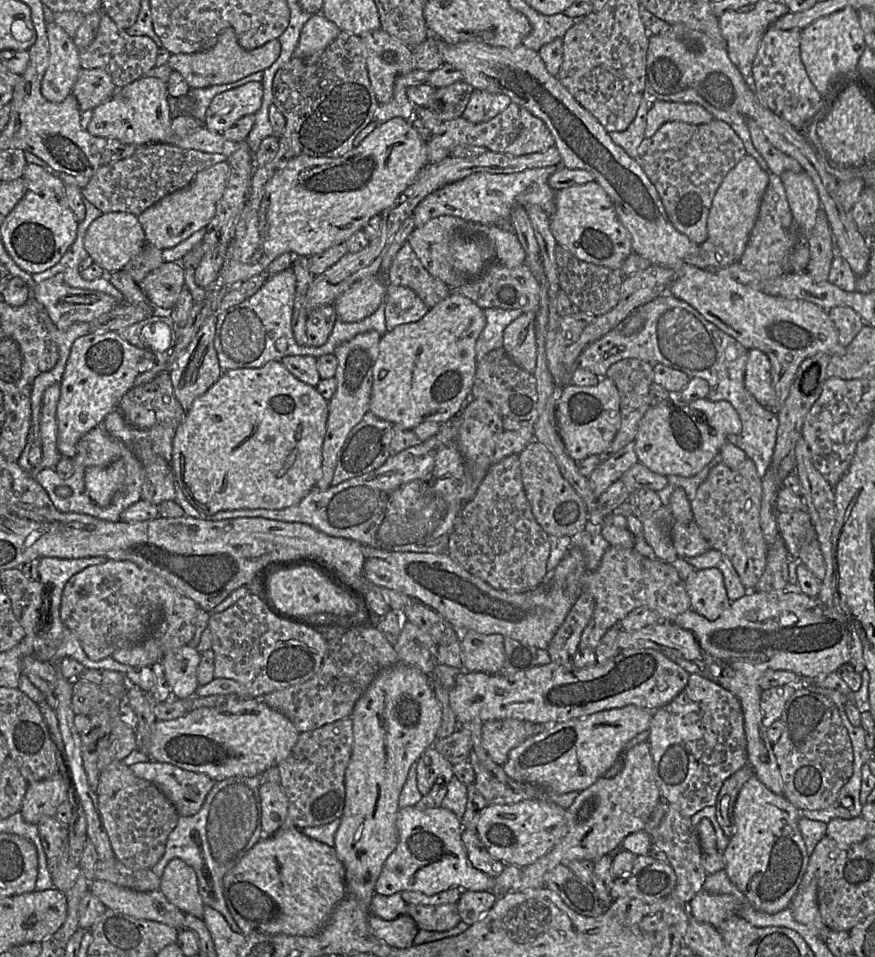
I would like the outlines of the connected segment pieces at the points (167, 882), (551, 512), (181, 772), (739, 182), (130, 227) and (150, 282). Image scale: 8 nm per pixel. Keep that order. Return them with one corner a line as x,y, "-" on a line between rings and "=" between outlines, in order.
175,858
166,864
160,875
159,891
185,914
202,918
205,904
199,893
197,877
184,861
=
533,440
518,454
521,478
531,511
548,535
573,537
585,529
588,510
577,492
562,476
552,453
543,443
=
157,761
129,766
132,773
154,784
174,806
179,816
193,816
201,809
214,781
202,773
=
747,154
727,173
713,198
707,220
708,241
721,246
734,260
746,248
768,183
769,173
=
128,212
103,213
90,224
84,236
84,249
106,272
122,270
145,243
145,233
138,217
=
164,262
147,274
138,286
154,307
169,316
185,286
184,267
177,262

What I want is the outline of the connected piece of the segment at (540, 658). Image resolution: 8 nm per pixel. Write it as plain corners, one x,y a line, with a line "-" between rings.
504,638
505,662
498,674
513,678
535,666
549,663
548,651
526,645
512,638

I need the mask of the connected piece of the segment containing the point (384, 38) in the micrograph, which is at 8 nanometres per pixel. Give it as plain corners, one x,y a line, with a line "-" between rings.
379,28
360,35
366,47
366,63
371,86
379,104
389,102
398,77
414,67
412,49

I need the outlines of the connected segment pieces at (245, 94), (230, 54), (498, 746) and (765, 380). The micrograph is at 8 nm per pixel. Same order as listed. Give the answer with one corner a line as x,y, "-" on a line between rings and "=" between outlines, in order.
255,81
219,93
206,111
205,127
222,134
243,116
255,114
262,100
263,85
=
228,27
220,33
212,48
189,54
171,54
167,64
172,70
181,74
191,89
205,88
236,82
253,73
263,72
275,63
280,53
281,44
278,39
269,41
259,48
245,50
239,45
235,30
=
500,719
484,722
482,746
489,757
503,765
509,752
526,739
538,734
552,723
533,723
517,719
=
748,350
744,383
746,389
761,405
777,411
777,398
771,378
771,363
762,351

